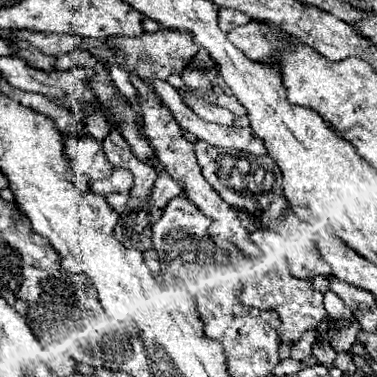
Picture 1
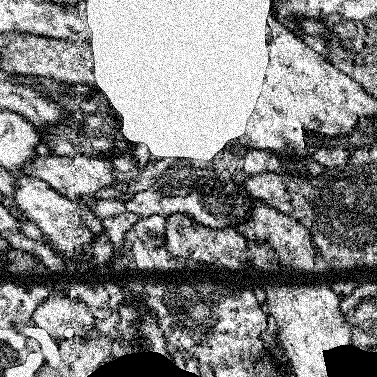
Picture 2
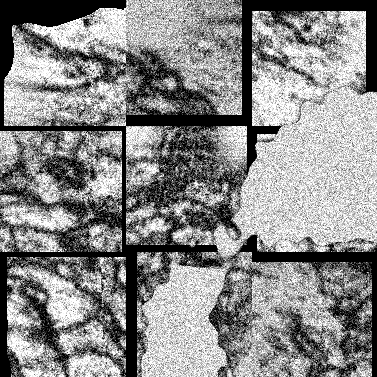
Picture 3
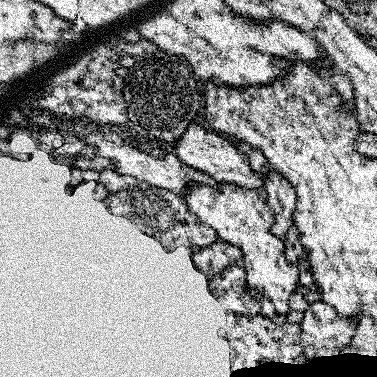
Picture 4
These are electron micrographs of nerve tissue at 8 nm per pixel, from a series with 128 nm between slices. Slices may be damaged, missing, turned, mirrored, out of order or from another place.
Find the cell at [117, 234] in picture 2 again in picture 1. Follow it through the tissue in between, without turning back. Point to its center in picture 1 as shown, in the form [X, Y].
[166, 188]

